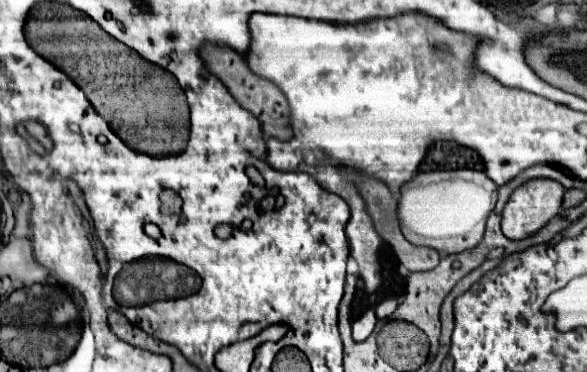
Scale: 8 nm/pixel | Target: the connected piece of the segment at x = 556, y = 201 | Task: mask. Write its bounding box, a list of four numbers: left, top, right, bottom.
[502,178,564,240]

